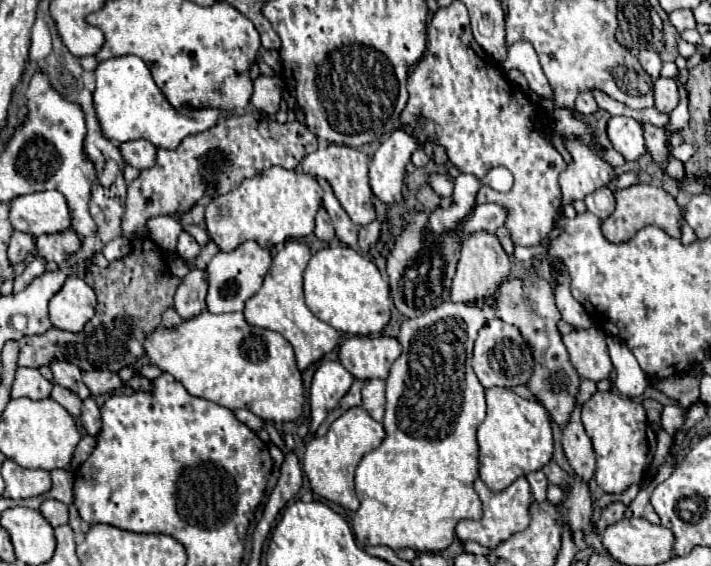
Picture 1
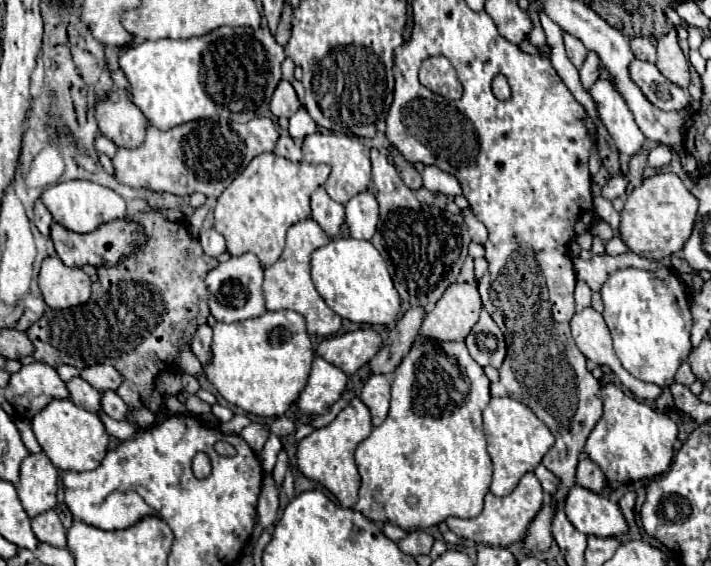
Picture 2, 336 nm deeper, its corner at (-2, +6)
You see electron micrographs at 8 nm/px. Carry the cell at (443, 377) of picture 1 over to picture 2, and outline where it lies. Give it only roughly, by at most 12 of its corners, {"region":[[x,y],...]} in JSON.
{"region":[[415,341],[355,451],[353,509],[477,517],[491,381],[463,341]]}

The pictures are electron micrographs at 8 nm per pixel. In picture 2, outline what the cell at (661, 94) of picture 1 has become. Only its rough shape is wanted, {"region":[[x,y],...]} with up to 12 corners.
{"region":[[682,21],[659,39],[657,69],[681,89],[689,87],[689,61],[677,45]]}

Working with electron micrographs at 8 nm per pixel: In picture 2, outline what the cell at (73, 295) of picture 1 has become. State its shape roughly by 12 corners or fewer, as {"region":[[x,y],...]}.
{"region":[[47,257],[39,289],[51,309],[89,301],[91,279]]}

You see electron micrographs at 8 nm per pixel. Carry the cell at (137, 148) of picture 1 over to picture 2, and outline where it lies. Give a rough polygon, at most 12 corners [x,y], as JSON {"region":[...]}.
{"region":[[123,95],[95,109],[101,133],[117,147],[145,141],[145,115]]}

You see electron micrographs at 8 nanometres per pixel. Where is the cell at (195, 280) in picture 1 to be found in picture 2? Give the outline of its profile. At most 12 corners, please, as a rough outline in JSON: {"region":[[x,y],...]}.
{"region":[[199,325],[193,335],[193,353],[209,361],[211,327]]}

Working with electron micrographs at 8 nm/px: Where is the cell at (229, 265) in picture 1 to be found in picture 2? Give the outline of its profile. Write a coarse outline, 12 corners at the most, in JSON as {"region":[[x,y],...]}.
{"region":[[253,253],[207,273],[221,323],[265,313],[263,267]]}

